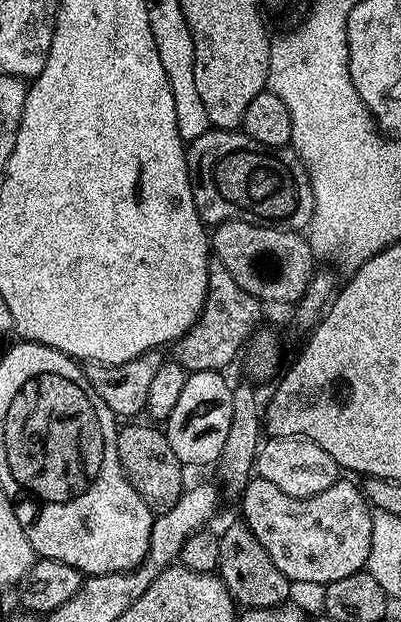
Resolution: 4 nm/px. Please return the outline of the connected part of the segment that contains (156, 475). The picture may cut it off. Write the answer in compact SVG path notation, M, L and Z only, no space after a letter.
M124 423L119 426L116 435L118 459L134 491L138 491L138 495L153 514L159 515L170 511L170 507L174 507L174 503L178 503L178 499L184 494L186 469L180 464L178 455L174 455L174 447L170 447L168 434L163 428L155 424L152 424L153 426L136 424L140 423Z

